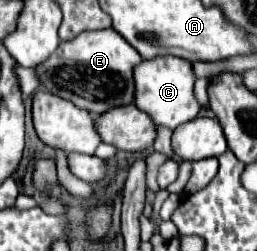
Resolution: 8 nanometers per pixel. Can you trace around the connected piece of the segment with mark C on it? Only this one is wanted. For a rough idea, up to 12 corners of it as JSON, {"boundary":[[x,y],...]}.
{"boundary":[[154,57],[134,69],[134,105],[176,129],[198,117],[192,63]]}

